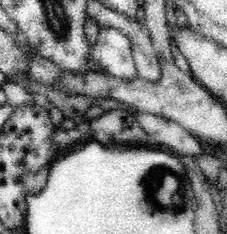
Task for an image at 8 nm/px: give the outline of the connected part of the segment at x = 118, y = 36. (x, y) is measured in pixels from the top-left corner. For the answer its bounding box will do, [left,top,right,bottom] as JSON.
[91,26,137,81]

